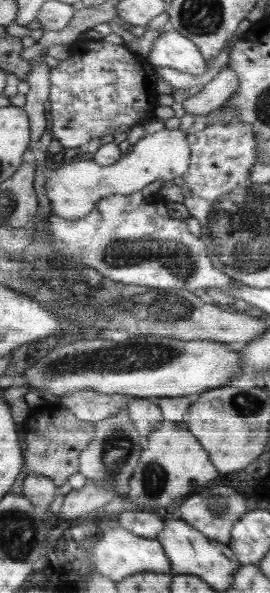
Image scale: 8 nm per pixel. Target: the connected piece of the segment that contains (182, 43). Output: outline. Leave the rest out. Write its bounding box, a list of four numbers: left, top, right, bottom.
[148,27,208,76]

